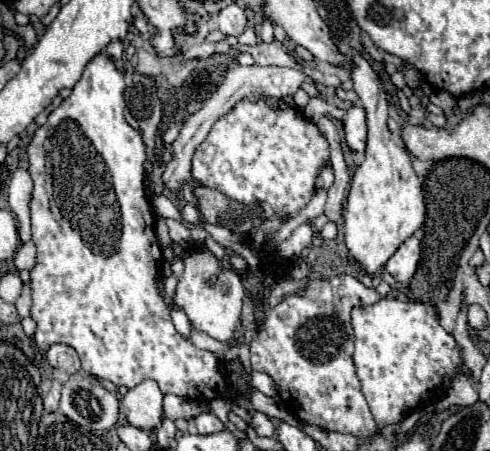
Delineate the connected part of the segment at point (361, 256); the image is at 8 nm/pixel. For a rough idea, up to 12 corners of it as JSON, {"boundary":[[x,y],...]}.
{"boundary":[[360,48],[352,82],[368,122],[344,242],[370,276],[426,218],[388,100]]}

